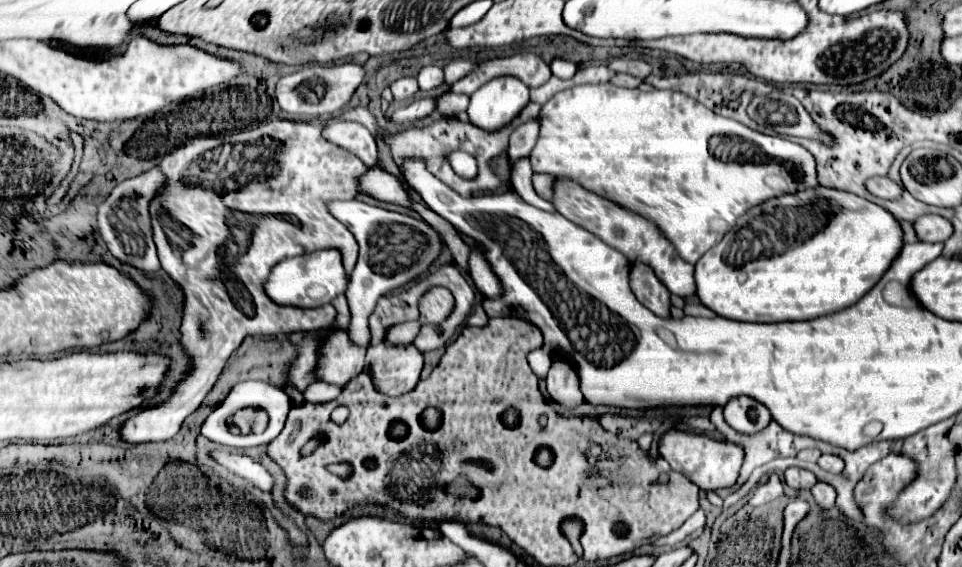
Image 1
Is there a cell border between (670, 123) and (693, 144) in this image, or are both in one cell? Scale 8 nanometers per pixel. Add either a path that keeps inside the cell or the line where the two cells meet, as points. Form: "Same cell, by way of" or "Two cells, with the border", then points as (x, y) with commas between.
Same cell, by way of (683, 134)

